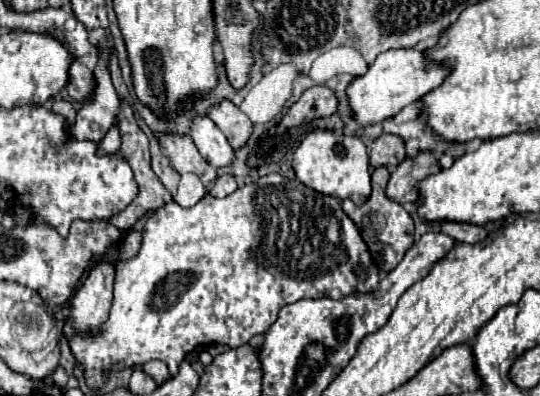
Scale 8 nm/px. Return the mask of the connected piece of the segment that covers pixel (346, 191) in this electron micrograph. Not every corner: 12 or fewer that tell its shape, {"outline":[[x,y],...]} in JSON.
{"outline":[[312,130],[292,168],[302,184],[356,206],[370,196],[358,136]]}

